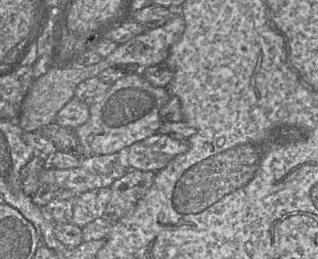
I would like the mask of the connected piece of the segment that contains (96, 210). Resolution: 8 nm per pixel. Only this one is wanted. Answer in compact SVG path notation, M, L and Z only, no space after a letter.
M110 187L96 188L79 194L73 206L71 223L82 229L88 223L102 217L110 196Z

